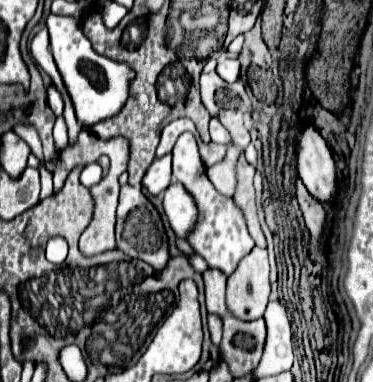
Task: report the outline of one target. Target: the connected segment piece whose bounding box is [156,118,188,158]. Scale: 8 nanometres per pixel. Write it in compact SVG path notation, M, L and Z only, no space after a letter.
M178 118L178 120L172 120L164 130L162 130L162 138L160 138L160 144L158 144L158 150L156 150L156 156L162 158L166 154L172 152L172 146L176 142L176 138L182 134L182 132L188 132L188 118Z

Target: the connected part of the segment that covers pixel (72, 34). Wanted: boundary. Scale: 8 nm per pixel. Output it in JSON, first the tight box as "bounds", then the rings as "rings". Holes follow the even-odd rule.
{"bounds":[46,16,134,126],"rings":[[[48,16],[46,20],[50,34],[50,52],[58,66],[58,72],[64,80],[66,92],[74,104],[76,118],[82,126],[94,126],[108,116],[114,116],[128,98],[128,82],[134,78],[132,70],[126,64],[114,64],[104,56],[98,56],[92,50],[90,40],[82,34],[80,22],[70,16]],[[116,68],[116,72],[112,72]]]}

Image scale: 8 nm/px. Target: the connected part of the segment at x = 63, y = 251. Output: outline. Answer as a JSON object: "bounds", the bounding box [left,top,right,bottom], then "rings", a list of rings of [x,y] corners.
{"bounds":[46,236,68,264],"rings":[[[52,236],[46,244],[46,260],[50,260],[52,264],[62,264],[66,260],[68,254],[68,244],[62,236]]]}

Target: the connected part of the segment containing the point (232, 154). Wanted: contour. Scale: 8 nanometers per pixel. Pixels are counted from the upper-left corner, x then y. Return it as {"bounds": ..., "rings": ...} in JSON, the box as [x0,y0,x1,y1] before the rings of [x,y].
{"bounds":[206,150,240,196],"rings":[[[228,150],[226,158],[222,164],[216,164],[212,168],[206,170],[210,182],[218,188],[220,194],[224,196],[232,196],[234,194],[234,188],[236,188],[236,178],[234,178],[234,164],[238,160],[240,152],[238,150]]]}

